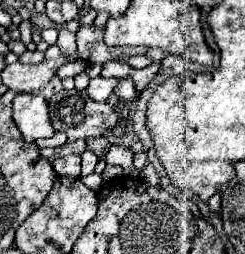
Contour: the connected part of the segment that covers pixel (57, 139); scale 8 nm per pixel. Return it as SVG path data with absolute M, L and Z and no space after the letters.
M55 132L51 138L37 140L35 144L37 144L39 148L45 148L45 146L61 146L61 144L65 144L65 142L67 142L67 136L65 136L65 132Z

